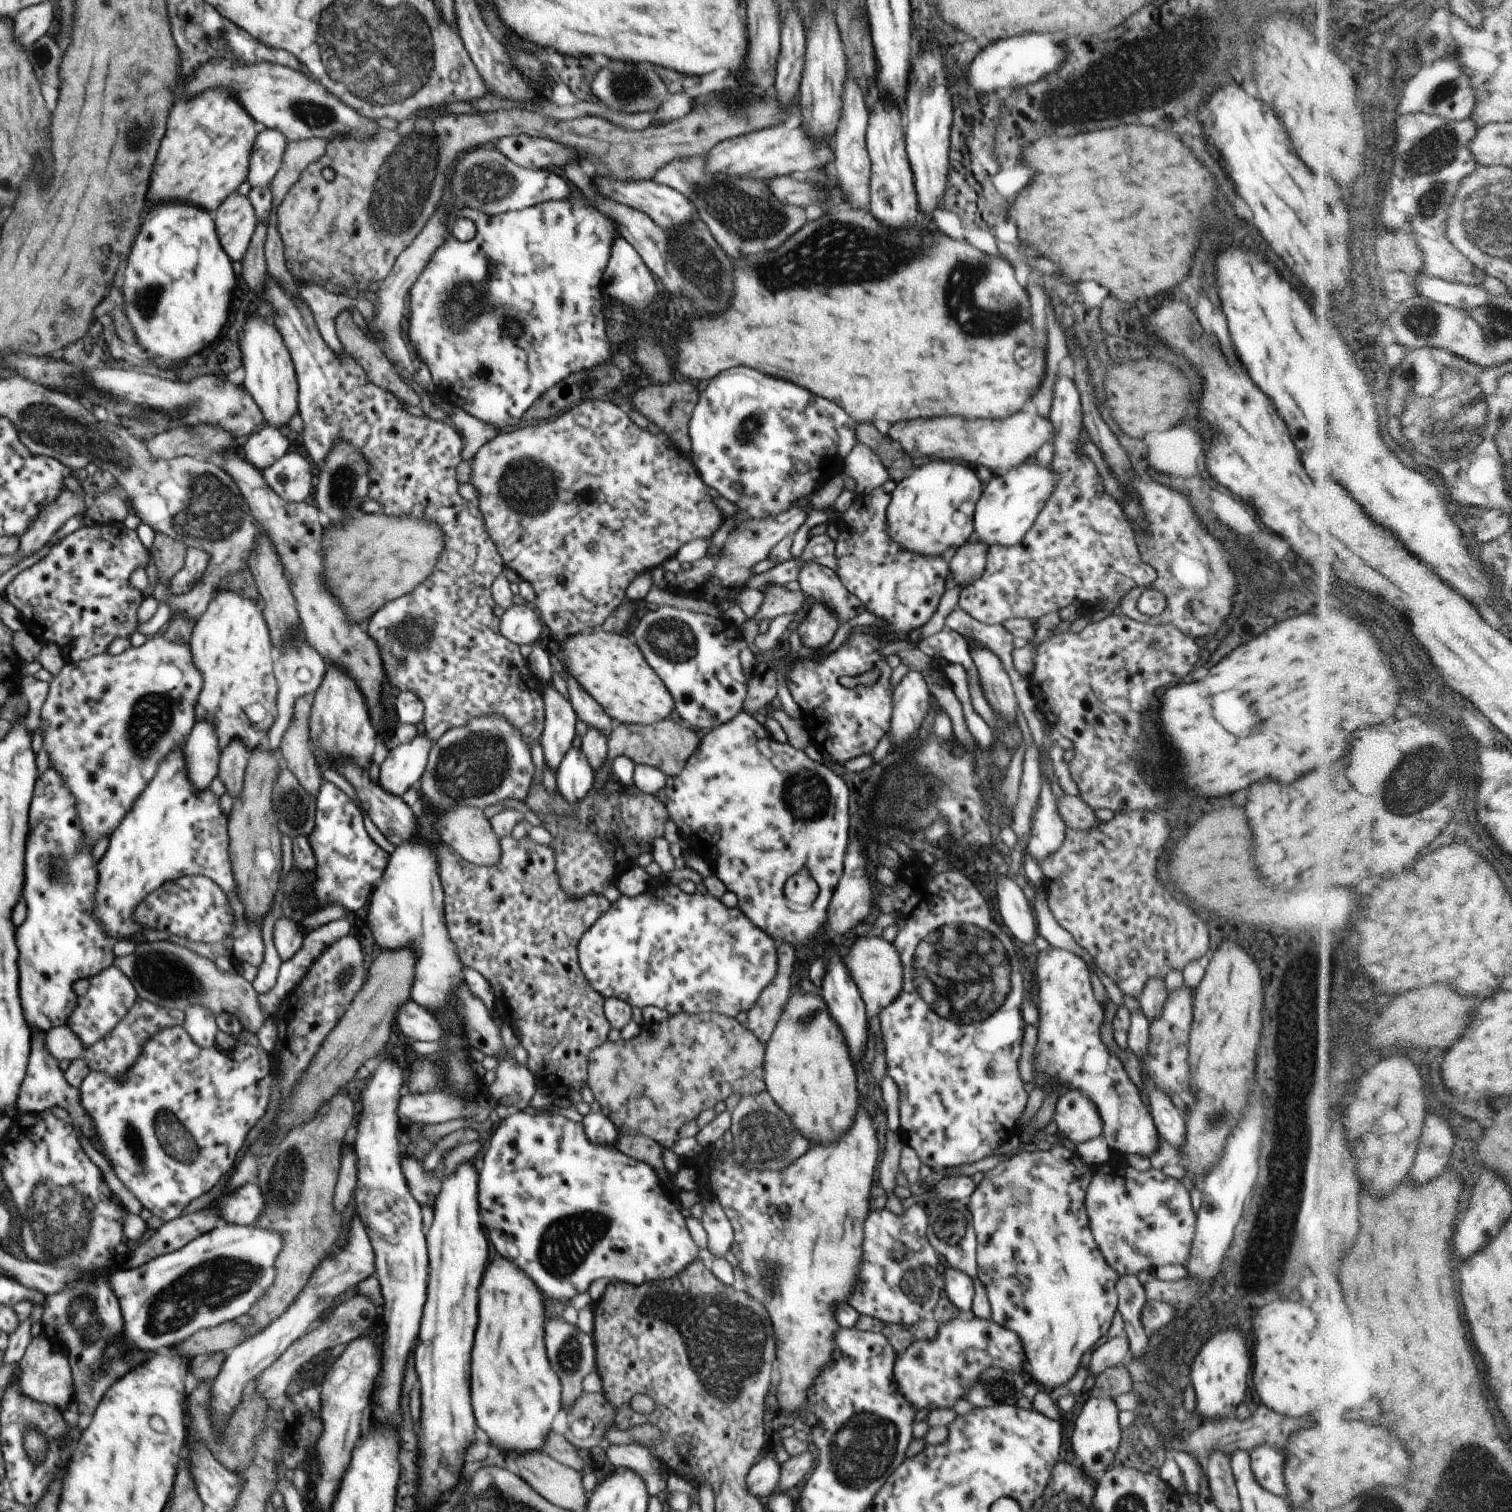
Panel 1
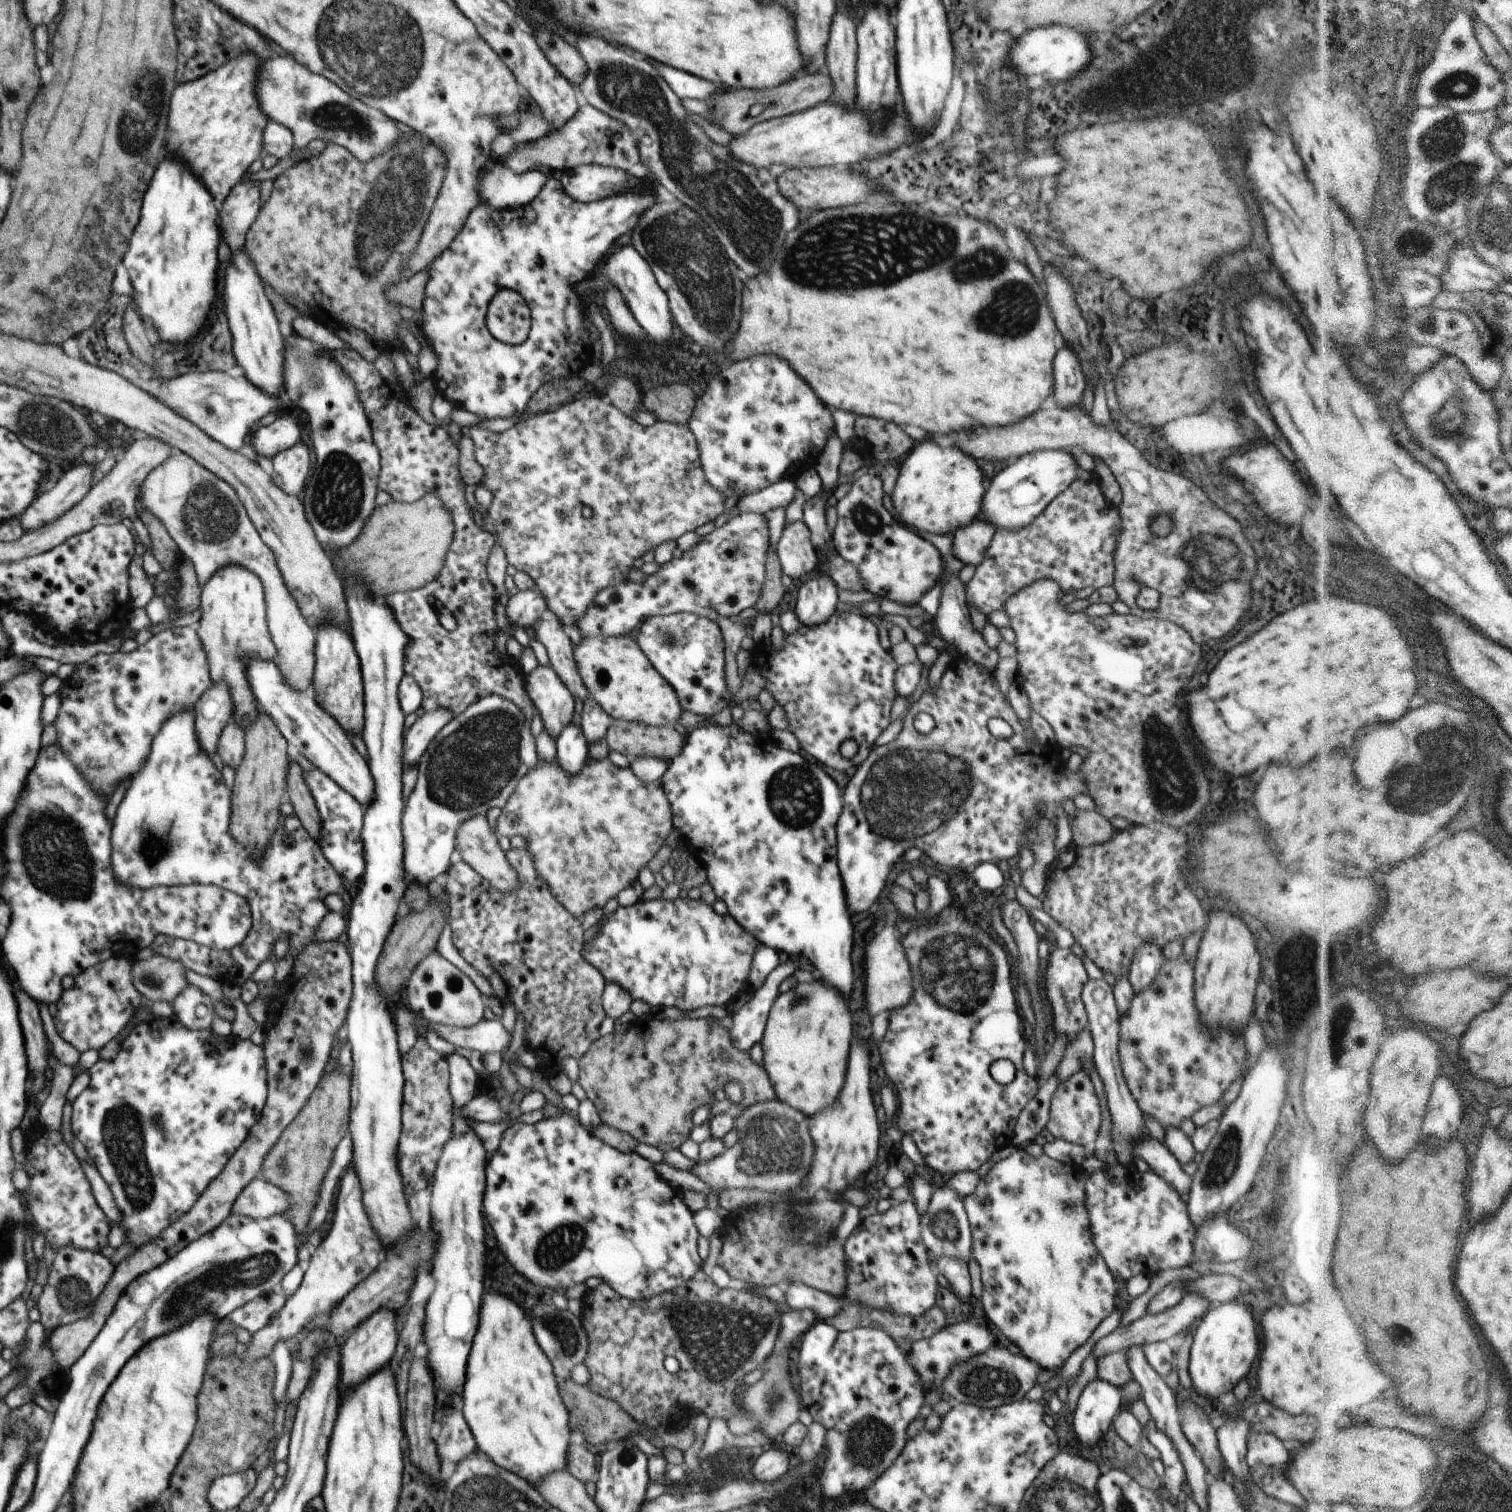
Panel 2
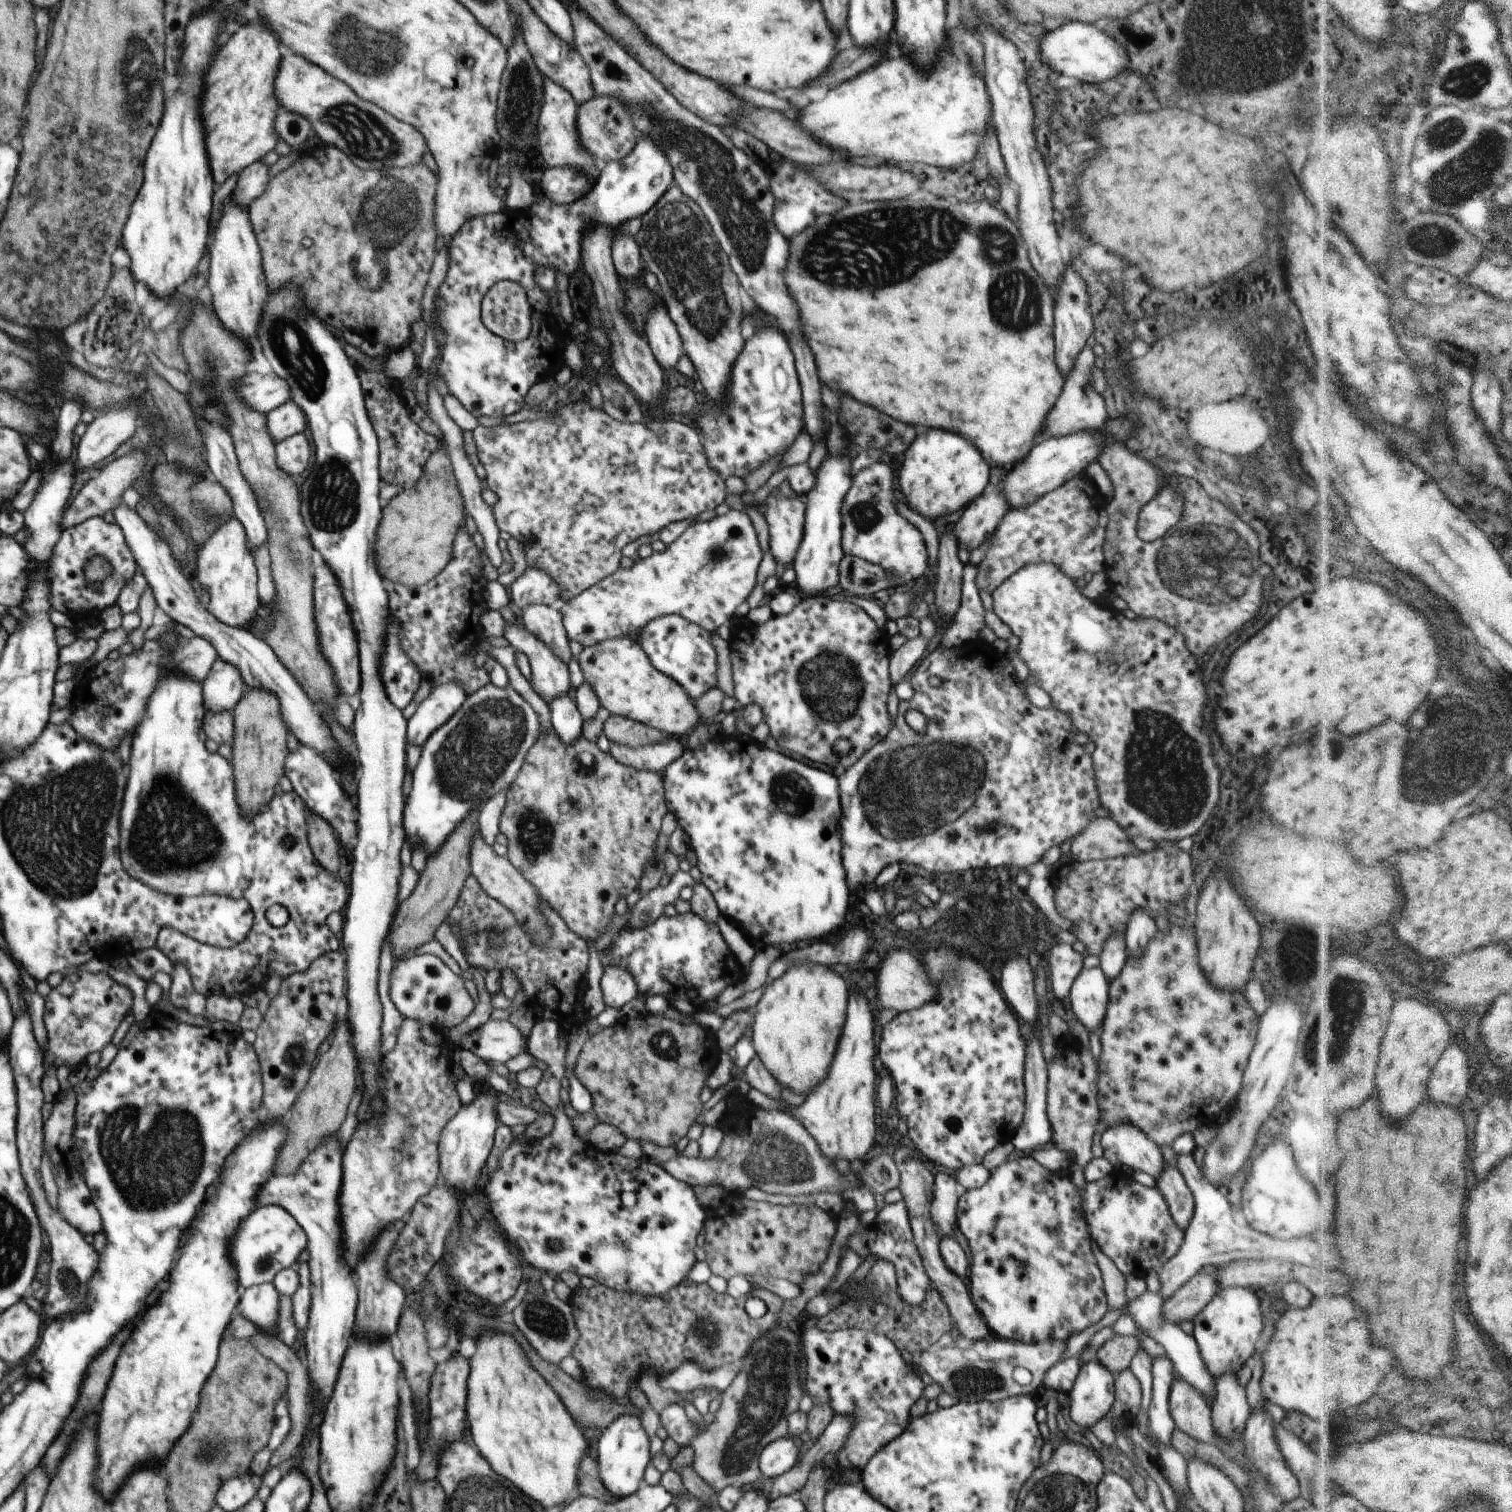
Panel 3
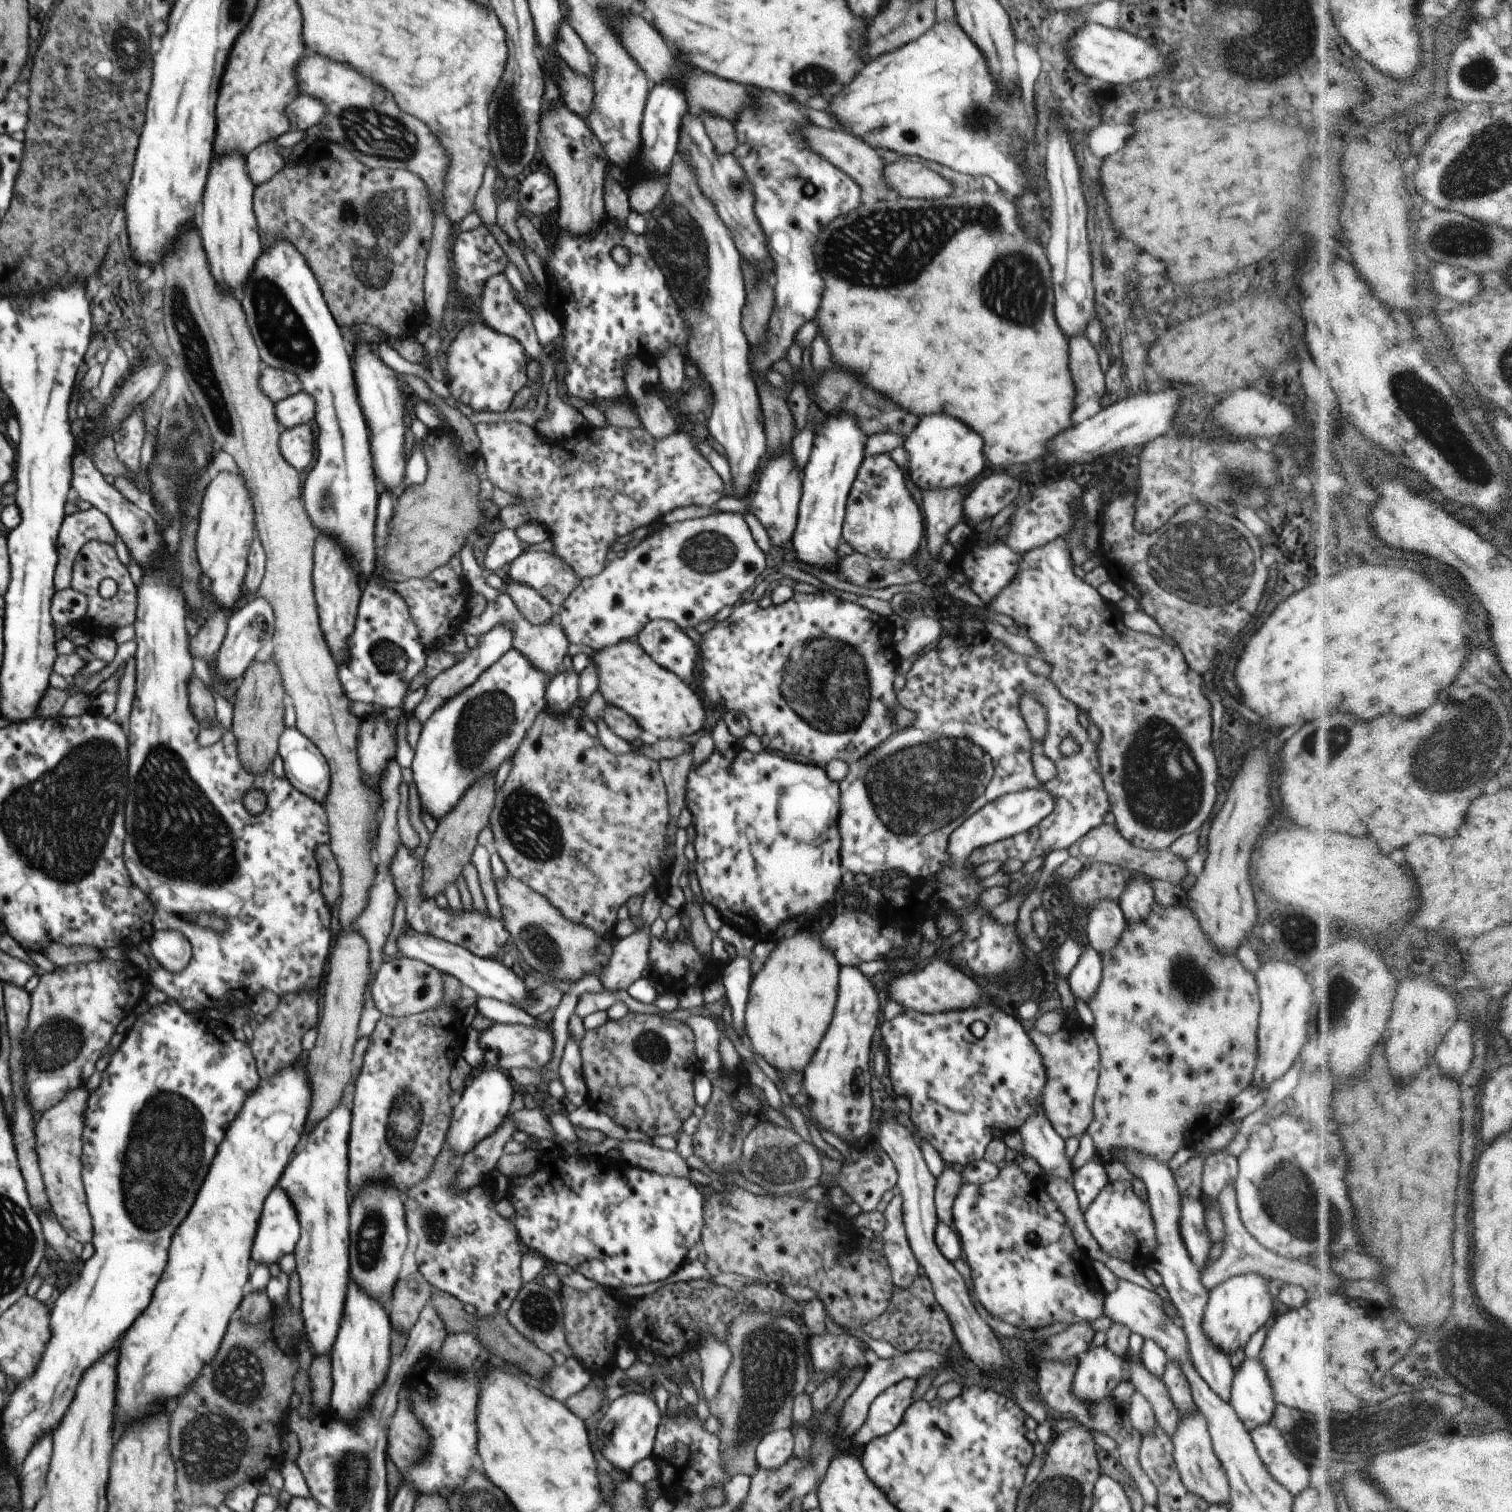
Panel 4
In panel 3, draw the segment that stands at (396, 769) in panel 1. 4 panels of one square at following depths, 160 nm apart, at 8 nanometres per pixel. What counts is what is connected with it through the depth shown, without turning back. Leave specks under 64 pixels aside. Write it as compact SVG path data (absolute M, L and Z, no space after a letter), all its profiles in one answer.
M446 683L432 688L429 696L407 720L408 744L421 748L425 740L462 706L467 696L459 683Z

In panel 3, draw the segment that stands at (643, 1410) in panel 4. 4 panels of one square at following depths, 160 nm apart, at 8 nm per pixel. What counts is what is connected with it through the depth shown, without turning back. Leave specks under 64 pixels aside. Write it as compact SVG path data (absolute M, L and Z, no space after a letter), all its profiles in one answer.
M620 1415L601 1434L597 1444L599 1479L612 1500L634 1494L644 1478L645 1468L650 1463L650 1440L636 1415Z

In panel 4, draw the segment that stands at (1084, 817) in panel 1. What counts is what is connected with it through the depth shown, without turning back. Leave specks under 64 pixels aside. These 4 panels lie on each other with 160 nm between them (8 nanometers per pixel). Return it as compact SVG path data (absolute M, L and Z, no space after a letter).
M1104 823L1090 830L1077 842L1074 842L1074 845L1070 846L1069 856L1078 858L1084 867L1088 867L1094 863L1120 866L1132 870L1135 873L1142 873L1148 879L1167 880L1168 883L1173 885L1173 888L1182 886L1185 878L1192 873L1187 862L1182 860L1180 856L1176 856L1174 852L1170 852L1170 850L1167 849L1154 851L1136 848L1136 846L1133 846L1130 842L1122 838L1120 832L1118 832L1114 825Z

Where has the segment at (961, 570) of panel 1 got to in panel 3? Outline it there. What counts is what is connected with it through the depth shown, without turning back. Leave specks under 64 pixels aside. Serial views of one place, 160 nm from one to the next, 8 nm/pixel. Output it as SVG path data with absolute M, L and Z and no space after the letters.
M986 488L962 511L962 516L951 526L960 548L969 552L982 546L1009 509L1005 496L1000 490Z

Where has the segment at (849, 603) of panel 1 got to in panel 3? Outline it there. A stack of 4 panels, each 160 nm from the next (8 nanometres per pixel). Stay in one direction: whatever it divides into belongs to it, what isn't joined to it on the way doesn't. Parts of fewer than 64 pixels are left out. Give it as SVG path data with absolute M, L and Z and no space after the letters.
M779 488L763 504L768 507L764 516L769 524L770 553L777 563L793 563L804 536L807 506L798 498L783 498Z

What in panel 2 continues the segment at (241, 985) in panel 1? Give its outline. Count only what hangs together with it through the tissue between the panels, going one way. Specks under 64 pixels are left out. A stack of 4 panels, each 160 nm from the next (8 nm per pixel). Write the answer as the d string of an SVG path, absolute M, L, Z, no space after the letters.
M154 953L152 958L148 958L148 960L133 960L131 974L134 987L140 992L140 995L147 1003L153 1004L160 1000L172 1003L178 997L178 994L180 994L182 990L185 990L189 984L186 979L186 970L187 969L179 962L176 962L176 960Z

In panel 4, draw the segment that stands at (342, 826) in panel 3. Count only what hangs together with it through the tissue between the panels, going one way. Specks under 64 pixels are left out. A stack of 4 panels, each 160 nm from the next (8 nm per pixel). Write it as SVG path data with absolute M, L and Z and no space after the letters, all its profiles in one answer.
M284 728L280 738L278 738L278 754L284 761L285 778L302 794L310 796L313 800L323 805L328 790L330 789L330 768L326 758L320 750L296 728Z

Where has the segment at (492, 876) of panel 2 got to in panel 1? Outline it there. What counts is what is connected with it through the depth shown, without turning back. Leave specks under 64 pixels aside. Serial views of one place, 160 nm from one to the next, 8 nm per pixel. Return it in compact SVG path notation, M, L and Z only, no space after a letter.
M453 804L453 808L440 813L435 820L435 829L439 838L453 848L462 858L475 865L493 865L501 857L500 838L491 827L490 821L482 809Z

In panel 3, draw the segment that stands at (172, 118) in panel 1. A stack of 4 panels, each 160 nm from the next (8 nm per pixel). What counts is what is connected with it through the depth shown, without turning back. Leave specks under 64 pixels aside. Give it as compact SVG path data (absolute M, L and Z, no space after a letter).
M242 26L228 42L226 46L220 50L218 56L214 56L214 62L210 66L210 70L206 72L206 86L203 86L204 92L201 94L201 106L199 108L201 121L203 122L203 130L205 132L205 147L207 150L207 155L209 158L209 163L211 164L211 171L214 182L216 184L222 184L230 175L236 174L244 170L247 166L250 166L252 163L258 162L270 152L274 150L276 143L280 140L279 136L276 134L274 128L275 118L278 116L278 107L280 106L277 98L275 97L275 78L278 72L278 67L281 61L281 46L278 46L278 40L276 36L272 34L270 28L256 28L256 26Z

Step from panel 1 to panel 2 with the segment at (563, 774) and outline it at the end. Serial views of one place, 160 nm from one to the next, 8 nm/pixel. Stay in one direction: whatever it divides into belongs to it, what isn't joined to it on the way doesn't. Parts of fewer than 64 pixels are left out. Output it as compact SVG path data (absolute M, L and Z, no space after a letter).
M568 724L560 736L555 739L557 748L558 764L562 766L562 770L566 770L566 774L574 776L582 770L584 762L588 760L588 740L582 732L582 728Z

